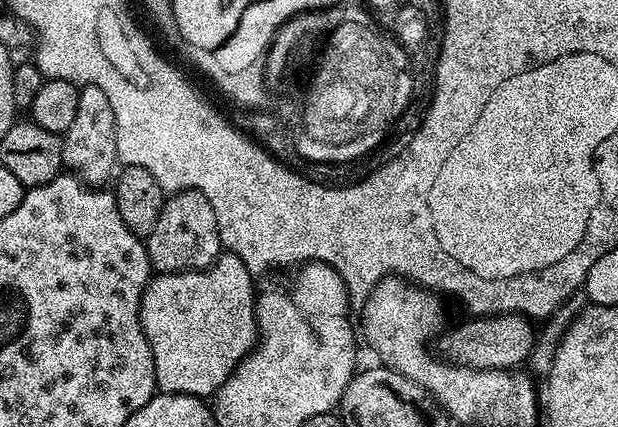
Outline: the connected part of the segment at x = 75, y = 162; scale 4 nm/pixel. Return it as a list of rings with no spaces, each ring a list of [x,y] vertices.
[[[84,84],[79,87],[72,126],[61,133],[61,138],[63,165],[83,184],[102,186],[110,175],[110,179],[115,175],[114,164],[119,163],[116,150],[116,114],[112,114],[112,106],[100,86]]]

